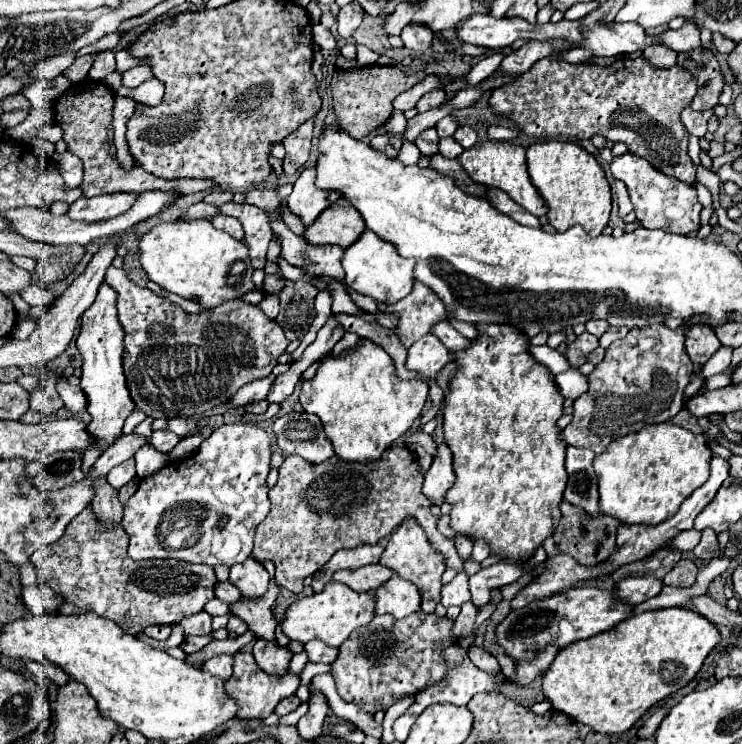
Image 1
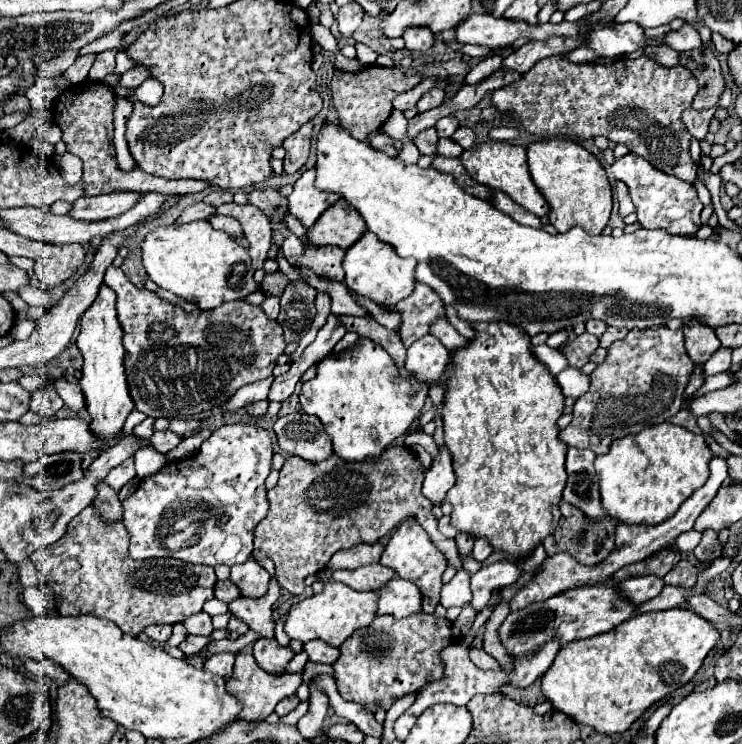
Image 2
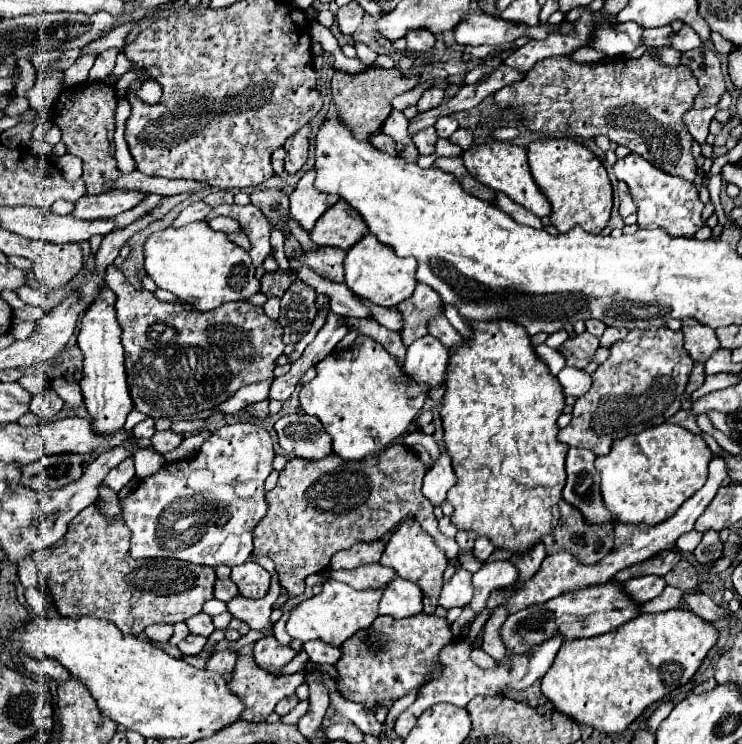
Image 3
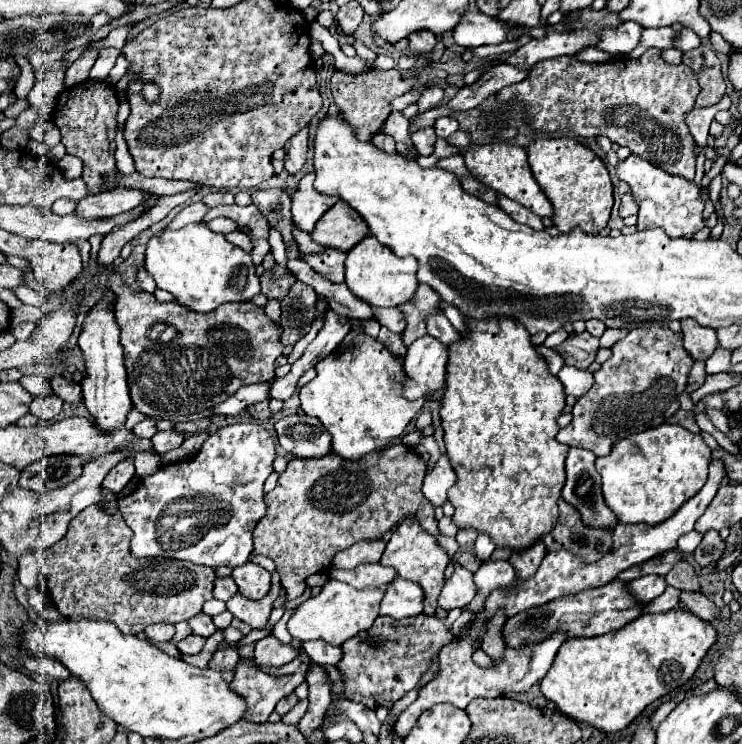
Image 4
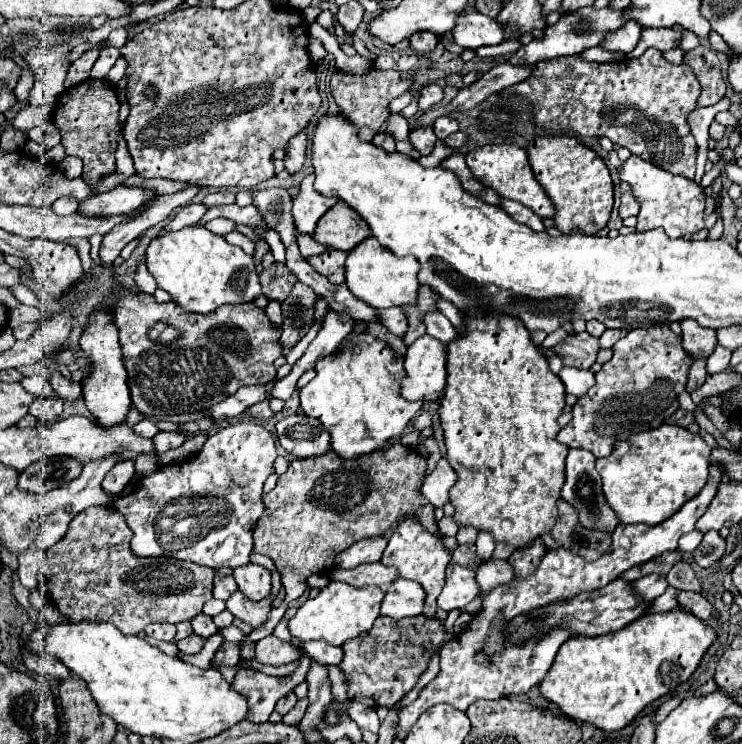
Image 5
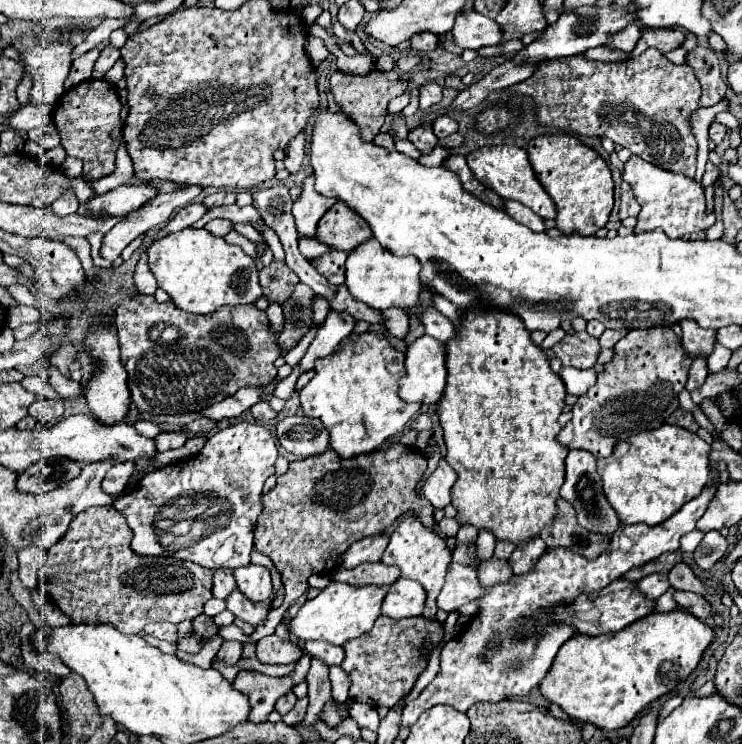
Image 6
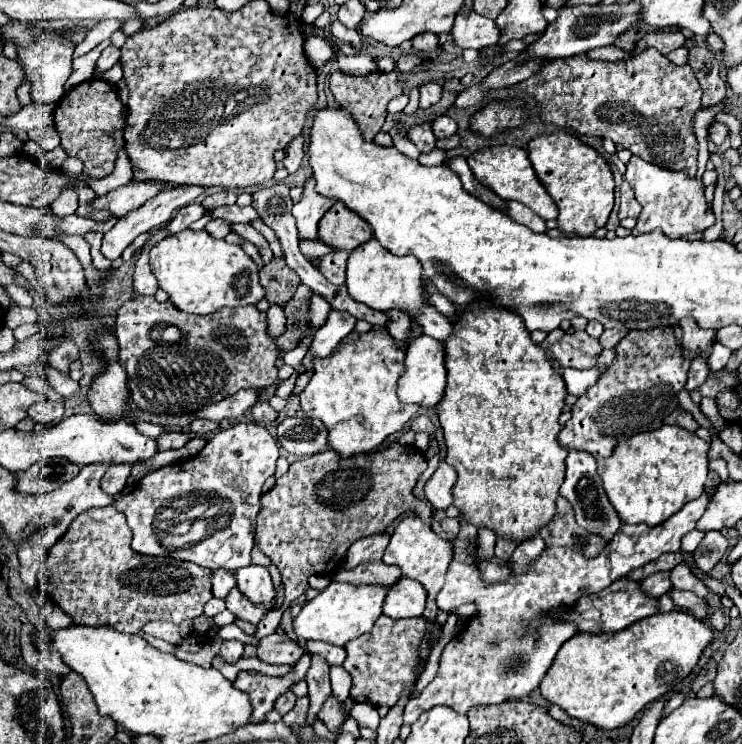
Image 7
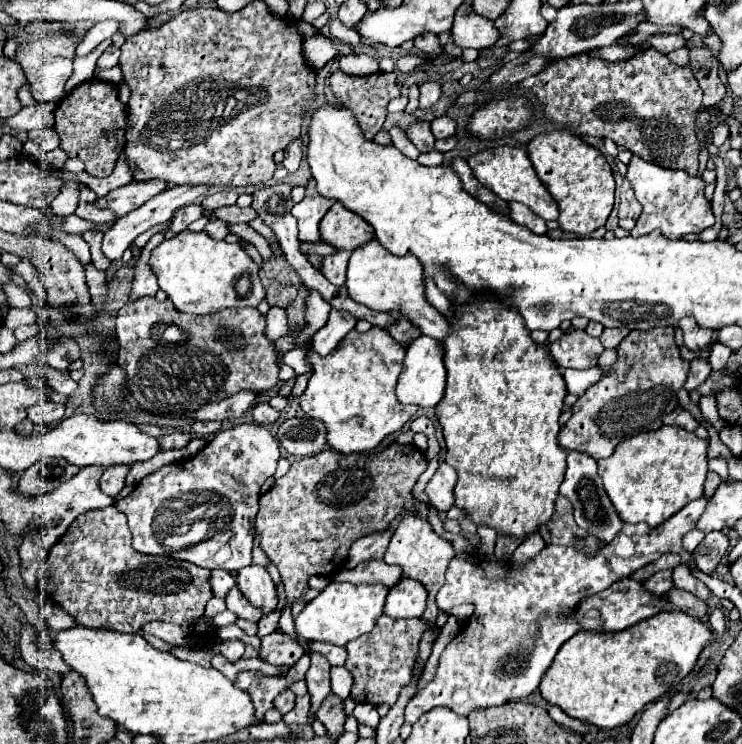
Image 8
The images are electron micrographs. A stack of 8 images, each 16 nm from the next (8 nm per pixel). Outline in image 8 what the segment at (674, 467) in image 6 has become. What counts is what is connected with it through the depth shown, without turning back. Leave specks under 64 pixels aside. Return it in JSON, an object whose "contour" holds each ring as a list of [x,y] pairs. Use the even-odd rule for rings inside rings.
{"contour":[[[662,426],[660,430],[642,432],[620,442],[610,458],[598,462],[604,490],[620,518],[626,524],[646,522],[660,526],[688,502],[700,498],[708,472],[706,448],[706,440],[678,426]]]}

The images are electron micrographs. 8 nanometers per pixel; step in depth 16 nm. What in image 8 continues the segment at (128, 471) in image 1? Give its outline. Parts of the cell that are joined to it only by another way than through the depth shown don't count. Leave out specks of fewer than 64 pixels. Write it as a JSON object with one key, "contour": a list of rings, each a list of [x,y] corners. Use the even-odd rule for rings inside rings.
{"contour":[[[110,466],[104,470],[104,474],[100,476],[100,490],[108,496],[116,496],[122,488],[124,488],[124,480],[128,474],[128,466]]]}

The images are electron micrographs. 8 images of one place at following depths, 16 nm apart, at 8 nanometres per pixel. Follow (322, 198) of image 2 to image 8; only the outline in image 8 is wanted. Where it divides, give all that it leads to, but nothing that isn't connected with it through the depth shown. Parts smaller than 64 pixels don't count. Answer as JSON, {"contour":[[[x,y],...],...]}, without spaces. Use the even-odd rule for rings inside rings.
{"contour":[[[314,180],[306,186],[306,196],[300,204],[294,204],[292,216],[298,220],[300,244],[318,244],[320,238],[320,220],[332,208],[334,200],[328,200],[316,192]]]}

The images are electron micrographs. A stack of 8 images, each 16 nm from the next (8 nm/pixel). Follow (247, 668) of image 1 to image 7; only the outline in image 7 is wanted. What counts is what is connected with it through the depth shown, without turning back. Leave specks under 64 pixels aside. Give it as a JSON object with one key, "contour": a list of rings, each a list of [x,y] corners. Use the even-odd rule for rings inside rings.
{"contour":[[[304,654],[294,664],[294,668],[286,676],[280,676],[280,678],[264,676],[260,672],[240,672],[236,676],[236,688],[242,688],[242,692],[248,692],[248,696],[252,700],[252,706],[254,706],[256,720],[264,722],[266,712],[270,712],[274,708],[276,696],[290,690],[290,686],[294,682],[304,680],[308,668],[310,668],[310,654]]]}

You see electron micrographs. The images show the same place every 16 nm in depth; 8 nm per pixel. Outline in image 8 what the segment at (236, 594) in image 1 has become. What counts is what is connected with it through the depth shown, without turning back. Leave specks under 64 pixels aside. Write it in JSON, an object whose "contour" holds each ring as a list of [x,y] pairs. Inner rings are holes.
{"contour":[[[212,570],[212,574],[210,574],[210,586],[212,586],[214,596],[224,598],[234,584],[236,584],[236,580],[226,570]]]}

